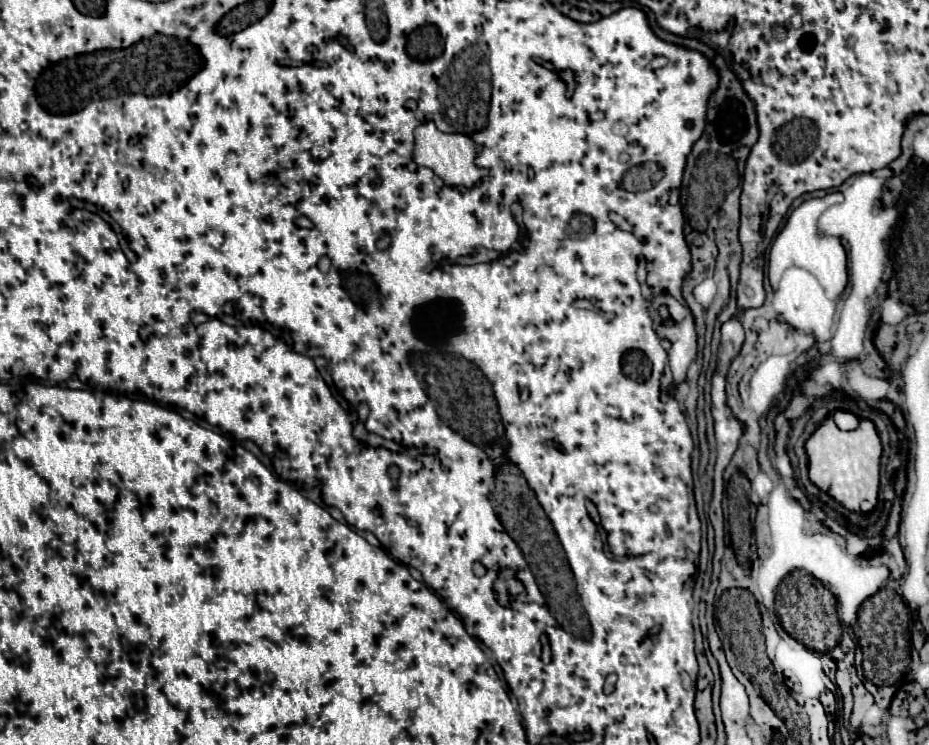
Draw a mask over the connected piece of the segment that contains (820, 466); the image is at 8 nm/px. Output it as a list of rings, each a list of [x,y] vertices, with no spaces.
[[[828,415],[808,437],[806,455],[808,455],[810,481],[816,487],[832,495],[838,503],[842,503],[850,511],[866,513],[874,509],[878,499],[878,485],[880,485],[882,443],[870,419],[862,419],[858,429],[854,431],[840,431],[834,425],[832,415]]]

